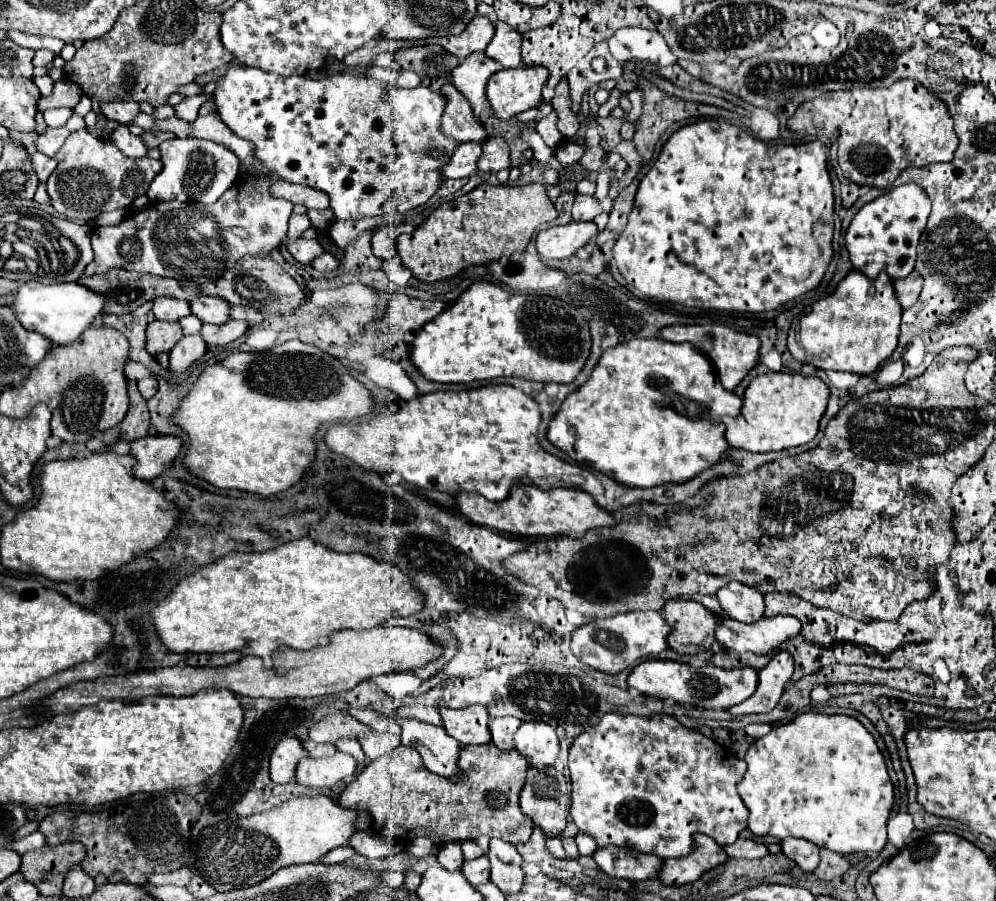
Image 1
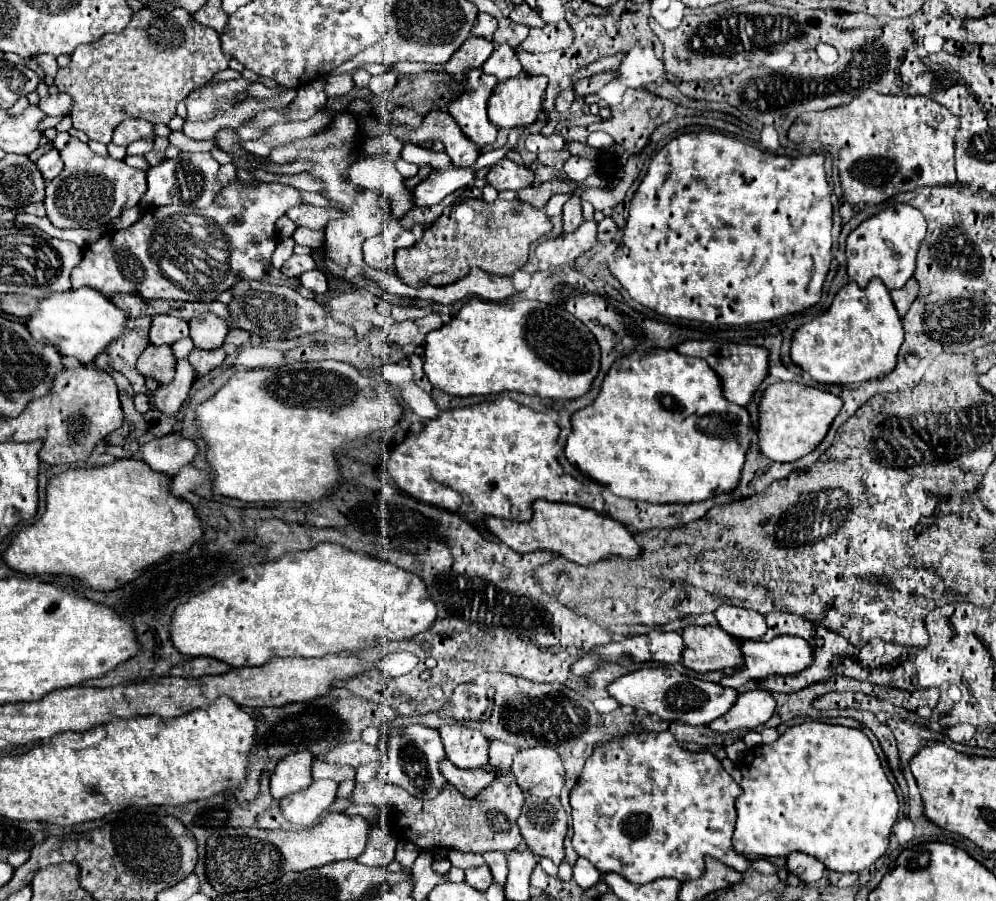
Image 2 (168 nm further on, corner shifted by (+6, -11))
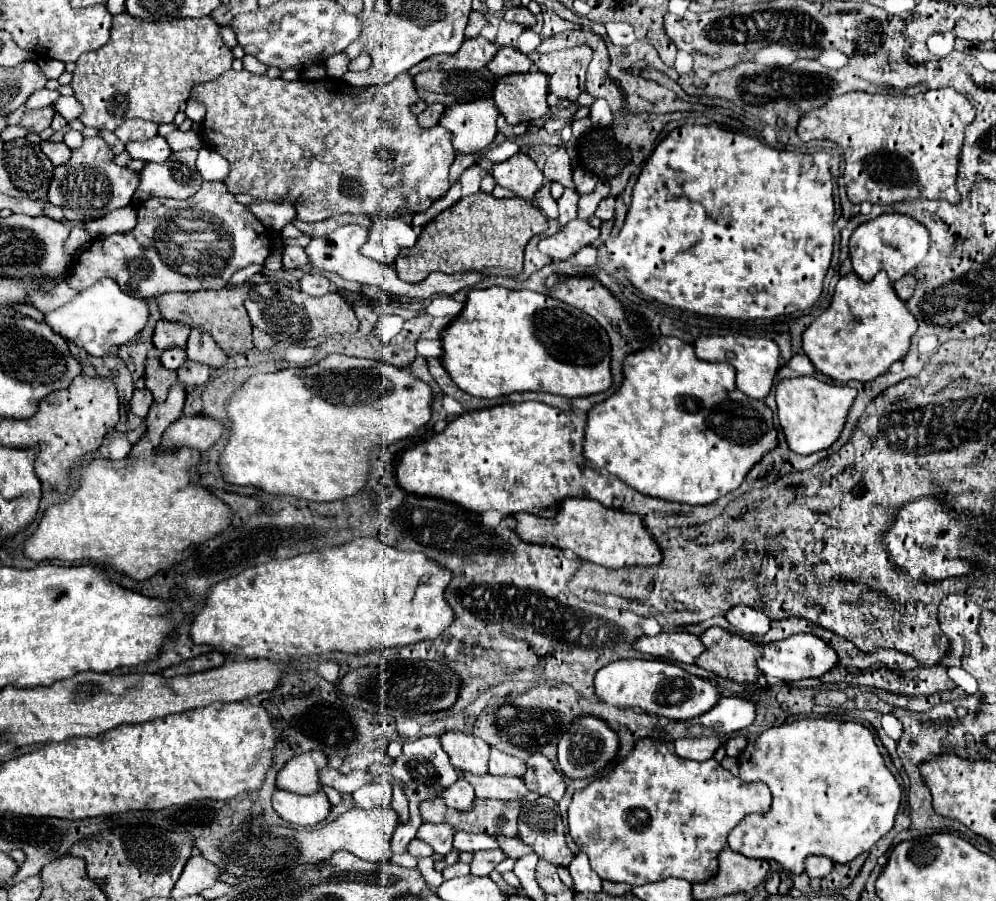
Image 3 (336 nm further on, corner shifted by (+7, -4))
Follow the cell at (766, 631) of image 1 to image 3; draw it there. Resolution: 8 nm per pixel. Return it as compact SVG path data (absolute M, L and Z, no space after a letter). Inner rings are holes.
M798 633L796 637L788 637L784 641L774 641L772 645L764 645L764 655L760 659L760 671L770 679L780 679L786 683L810 679L810 677L822 677L824 673L838 667L838 655L832 647L828 647L824 641L820 641L816 635L810 633Z

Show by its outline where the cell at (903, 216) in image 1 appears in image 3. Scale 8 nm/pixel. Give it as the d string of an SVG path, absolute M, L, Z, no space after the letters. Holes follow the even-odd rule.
M884 213L872 221L862 223L850 237L850 259L854 271L864 281L872 281L878 271L886 271L892 281L912 273L928 253L928 231L916 219L898 213Z

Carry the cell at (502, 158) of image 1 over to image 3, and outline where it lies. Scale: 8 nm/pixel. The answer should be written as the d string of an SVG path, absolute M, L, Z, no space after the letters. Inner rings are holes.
M516 153L508 161L494 163L492 175L500 187L530 201L544 185L542 171L538 171L536 163L524 153Z

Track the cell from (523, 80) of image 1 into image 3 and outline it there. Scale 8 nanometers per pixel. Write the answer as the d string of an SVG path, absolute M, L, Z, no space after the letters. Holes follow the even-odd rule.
M540 71L522 73L522 75L506 75L500 77L500 85L496 85L494 101L498 111L506 117L510 125L528 123L540 119L550 113L548 103L548 77Z

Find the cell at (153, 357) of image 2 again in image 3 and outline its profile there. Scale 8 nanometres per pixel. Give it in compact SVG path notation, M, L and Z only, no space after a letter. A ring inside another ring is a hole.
M148 359L146 365L146 389L154 395L154 403L162 403L172 385L176 385L176 373L164 369L158 359Z

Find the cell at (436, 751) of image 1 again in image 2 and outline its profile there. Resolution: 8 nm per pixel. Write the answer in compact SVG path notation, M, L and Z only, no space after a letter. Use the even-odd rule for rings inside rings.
M447 758L439 762L439 770L441 770L443 778L467 798L477 796L477 792L481 792L481 788L487 788L495 780L495 774L491 770L485 770L485 768L469 768L469 770L457 768Z

